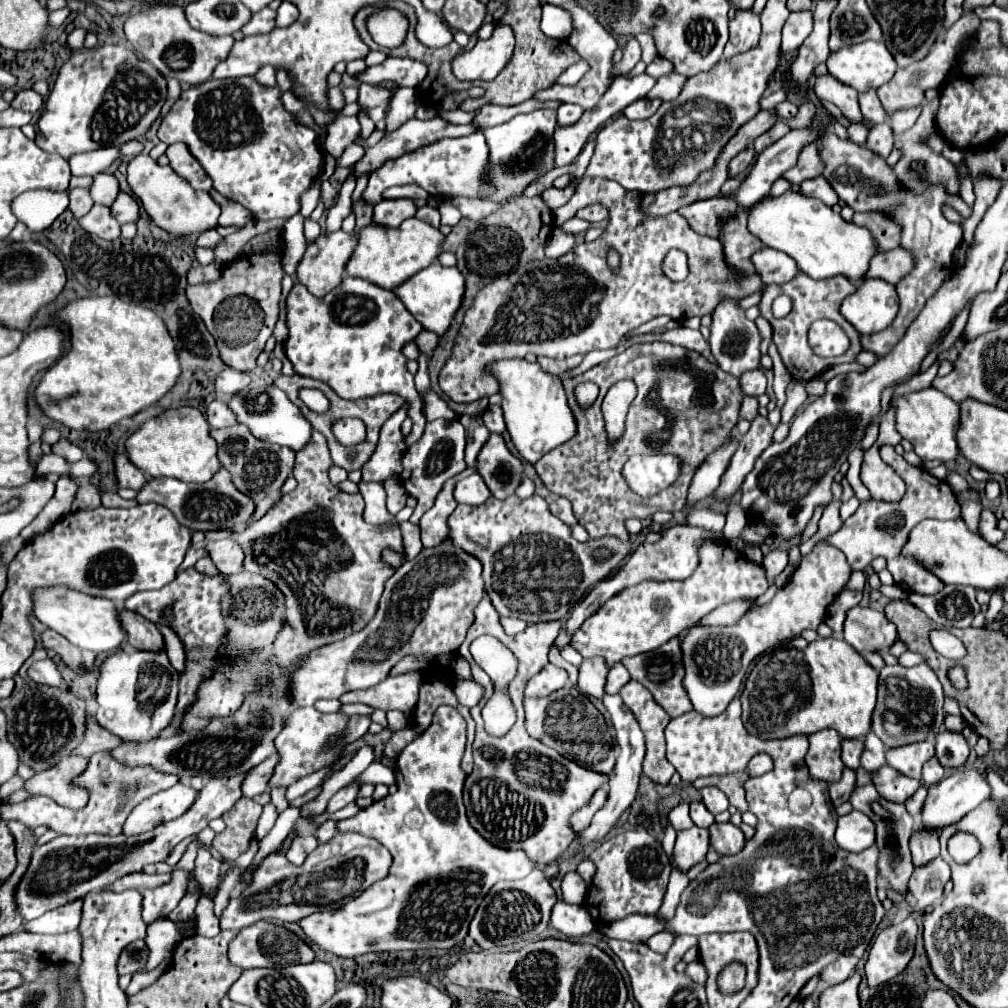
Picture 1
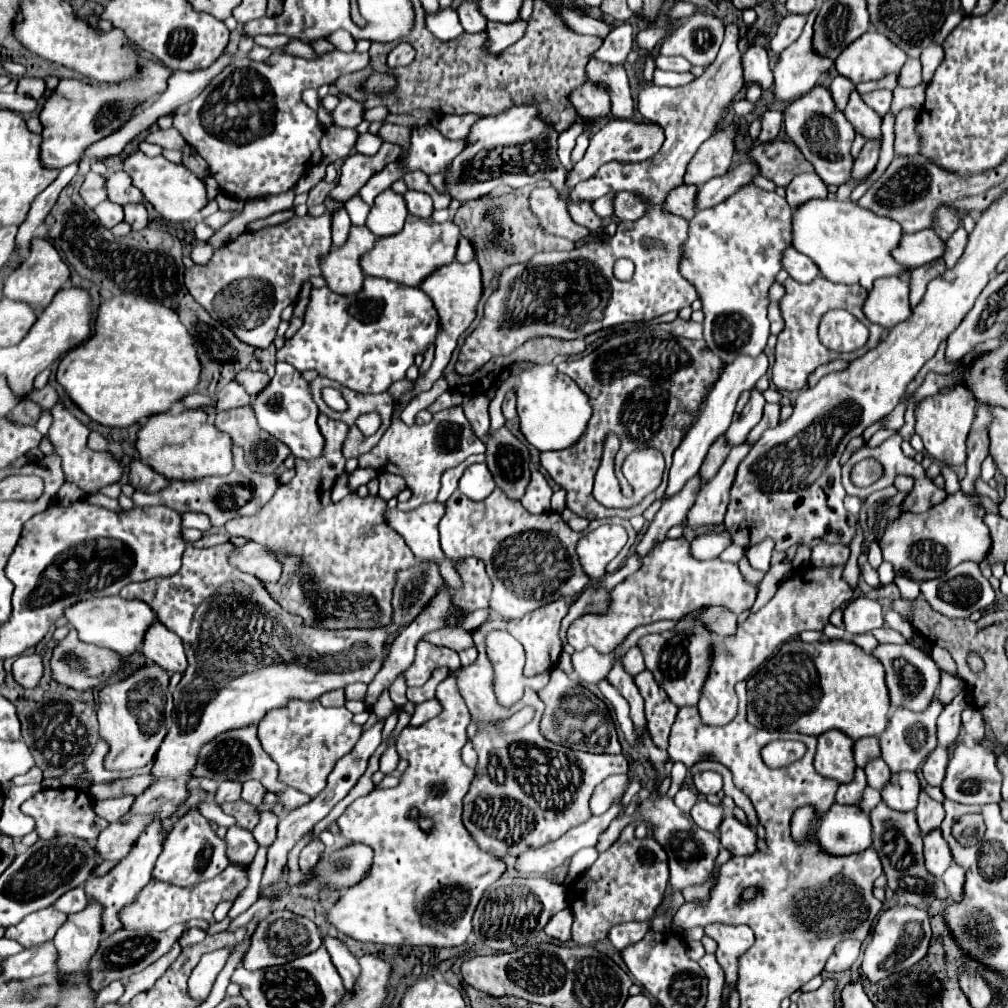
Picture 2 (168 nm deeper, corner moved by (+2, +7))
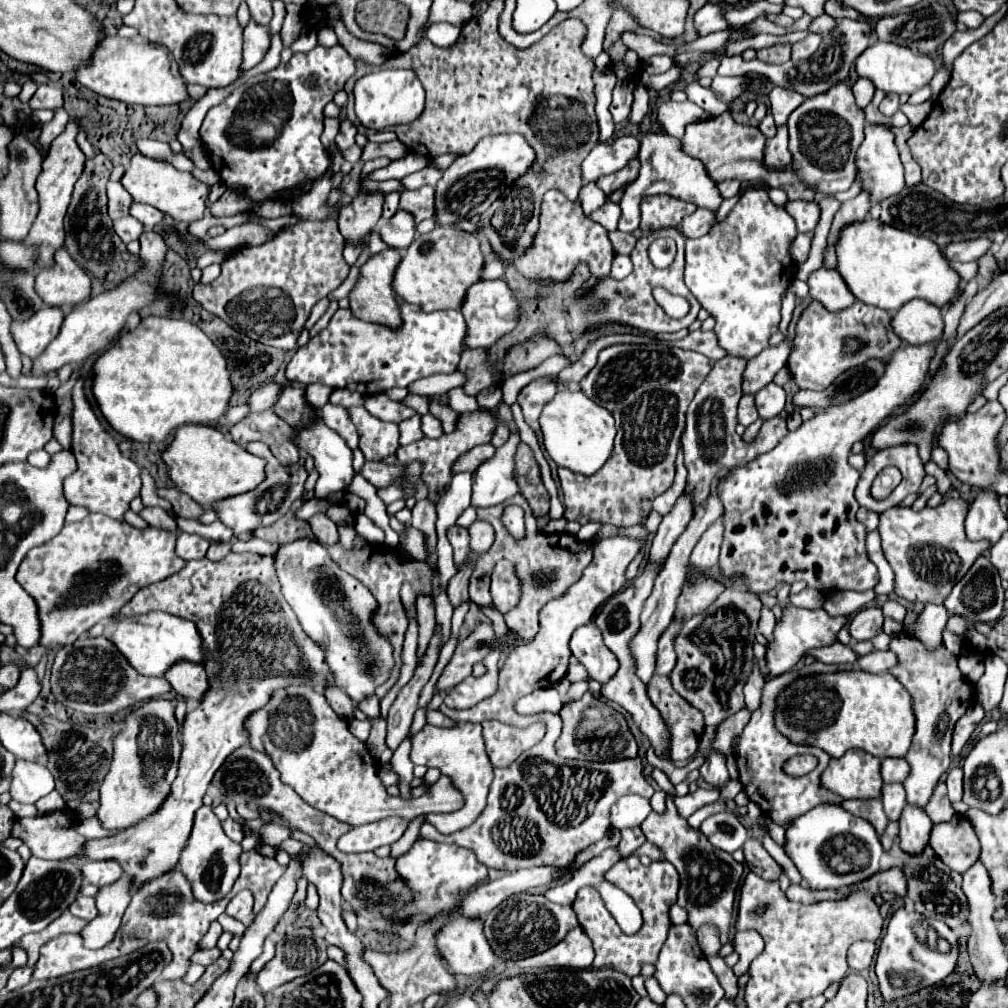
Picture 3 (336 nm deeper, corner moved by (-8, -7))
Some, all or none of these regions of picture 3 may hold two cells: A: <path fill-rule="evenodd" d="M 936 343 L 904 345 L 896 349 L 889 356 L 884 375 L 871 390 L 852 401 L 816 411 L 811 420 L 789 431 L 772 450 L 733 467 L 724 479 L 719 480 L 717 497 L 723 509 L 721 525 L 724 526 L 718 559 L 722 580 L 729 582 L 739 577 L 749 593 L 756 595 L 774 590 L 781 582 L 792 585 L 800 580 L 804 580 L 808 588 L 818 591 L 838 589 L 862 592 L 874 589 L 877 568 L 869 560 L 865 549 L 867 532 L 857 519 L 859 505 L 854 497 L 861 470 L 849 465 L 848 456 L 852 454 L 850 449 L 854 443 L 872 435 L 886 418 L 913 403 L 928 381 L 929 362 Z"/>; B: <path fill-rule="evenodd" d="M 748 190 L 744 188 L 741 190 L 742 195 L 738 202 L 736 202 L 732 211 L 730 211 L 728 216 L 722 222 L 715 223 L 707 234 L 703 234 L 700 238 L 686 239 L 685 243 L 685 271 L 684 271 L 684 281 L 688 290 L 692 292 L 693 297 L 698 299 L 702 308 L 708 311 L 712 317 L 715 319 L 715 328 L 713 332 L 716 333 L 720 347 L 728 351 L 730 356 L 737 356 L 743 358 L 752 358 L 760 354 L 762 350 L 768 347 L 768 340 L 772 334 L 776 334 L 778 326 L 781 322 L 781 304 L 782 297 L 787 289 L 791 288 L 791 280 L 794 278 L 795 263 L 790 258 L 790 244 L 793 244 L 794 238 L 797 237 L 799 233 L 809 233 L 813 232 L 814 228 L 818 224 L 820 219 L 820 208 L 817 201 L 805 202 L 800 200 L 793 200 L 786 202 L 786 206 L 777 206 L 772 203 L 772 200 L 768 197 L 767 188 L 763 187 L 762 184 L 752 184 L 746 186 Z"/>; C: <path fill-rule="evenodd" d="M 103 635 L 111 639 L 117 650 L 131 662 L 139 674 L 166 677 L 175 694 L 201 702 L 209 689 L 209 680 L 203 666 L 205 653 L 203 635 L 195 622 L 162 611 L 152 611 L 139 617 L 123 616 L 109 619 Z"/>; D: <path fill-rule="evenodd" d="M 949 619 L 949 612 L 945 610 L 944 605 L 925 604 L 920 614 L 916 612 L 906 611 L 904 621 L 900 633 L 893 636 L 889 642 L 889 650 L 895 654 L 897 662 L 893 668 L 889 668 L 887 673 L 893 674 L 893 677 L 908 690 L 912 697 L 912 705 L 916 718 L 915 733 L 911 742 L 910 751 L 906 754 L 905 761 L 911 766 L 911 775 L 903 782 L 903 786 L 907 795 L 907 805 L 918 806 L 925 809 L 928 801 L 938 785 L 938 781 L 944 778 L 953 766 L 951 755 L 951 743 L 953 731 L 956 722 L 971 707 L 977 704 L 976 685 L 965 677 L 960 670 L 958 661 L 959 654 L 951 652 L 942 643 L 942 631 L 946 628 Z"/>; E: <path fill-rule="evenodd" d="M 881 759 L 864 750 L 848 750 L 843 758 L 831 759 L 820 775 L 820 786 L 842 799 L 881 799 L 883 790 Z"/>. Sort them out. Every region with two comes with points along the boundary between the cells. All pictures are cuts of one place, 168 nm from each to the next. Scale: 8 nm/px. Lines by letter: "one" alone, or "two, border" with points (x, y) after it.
A: one
B: two, border (782, 207), (793, 219), (795, 227), (799, 232)
C: two, border (202, 665), (194, 661), (183, 660), (177, 662), (165, 676)
D: two, border (918, 614), (909, 630), (927, 647), (932, 648), (941, 643)
E: one

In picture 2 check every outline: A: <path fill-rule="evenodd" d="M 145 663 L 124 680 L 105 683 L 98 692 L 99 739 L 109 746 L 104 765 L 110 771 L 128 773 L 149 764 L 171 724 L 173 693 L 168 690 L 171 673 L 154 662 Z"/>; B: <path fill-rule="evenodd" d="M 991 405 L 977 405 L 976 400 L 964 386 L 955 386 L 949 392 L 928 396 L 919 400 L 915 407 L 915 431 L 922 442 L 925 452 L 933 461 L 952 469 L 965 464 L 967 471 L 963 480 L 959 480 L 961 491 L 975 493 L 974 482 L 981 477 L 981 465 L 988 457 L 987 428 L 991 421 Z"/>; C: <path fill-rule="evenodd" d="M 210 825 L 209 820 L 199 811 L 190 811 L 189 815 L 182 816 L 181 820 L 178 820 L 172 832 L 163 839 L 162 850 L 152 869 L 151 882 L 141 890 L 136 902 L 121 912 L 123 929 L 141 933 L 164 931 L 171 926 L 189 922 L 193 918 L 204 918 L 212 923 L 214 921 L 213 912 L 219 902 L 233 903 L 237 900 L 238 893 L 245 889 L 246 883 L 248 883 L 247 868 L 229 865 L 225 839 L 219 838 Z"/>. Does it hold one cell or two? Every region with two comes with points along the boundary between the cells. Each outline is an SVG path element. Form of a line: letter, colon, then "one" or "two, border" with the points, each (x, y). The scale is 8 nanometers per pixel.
A: one
B: two, border (978, 406), (974, 411), (973, 421), (965, 440), (965, 463)
C: two, border (229, 865), (207, 879), (191, 884), (172, 884), (152, 879)

